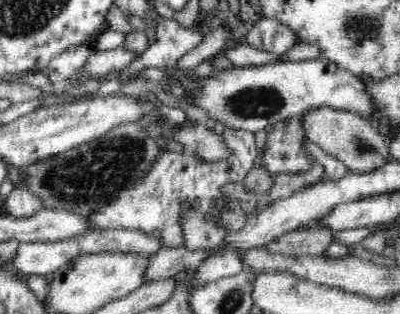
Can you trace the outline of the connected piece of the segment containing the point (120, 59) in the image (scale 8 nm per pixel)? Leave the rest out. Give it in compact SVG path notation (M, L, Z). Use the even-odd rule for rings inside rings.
M123 45L111 50L96 50L88 56L83 70L93 79L99 79L118 73L134 59L136 59L135 53L126 50Z

